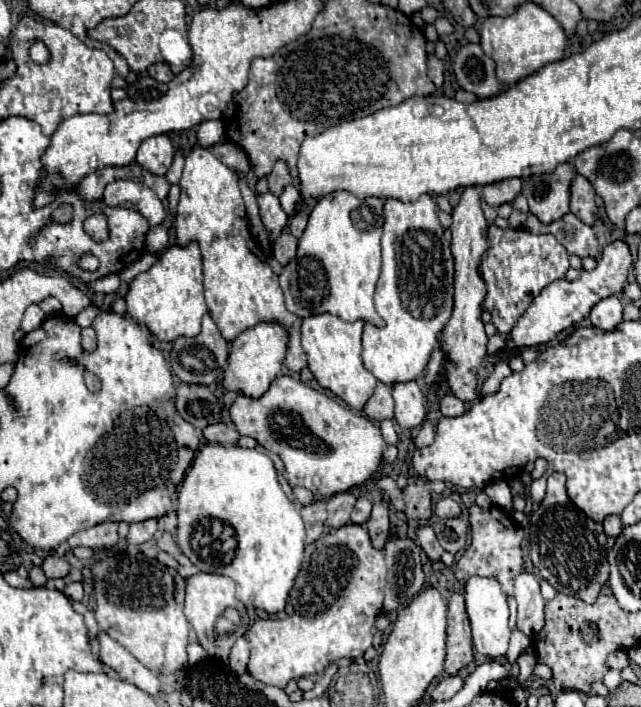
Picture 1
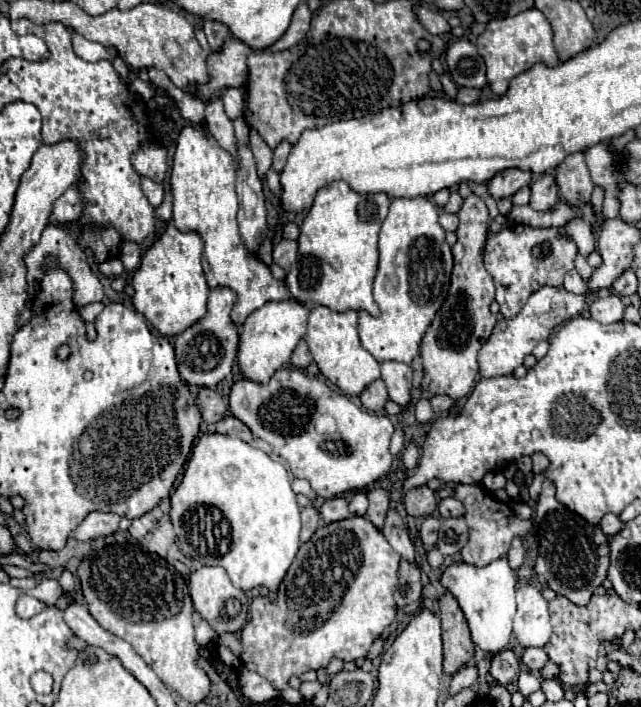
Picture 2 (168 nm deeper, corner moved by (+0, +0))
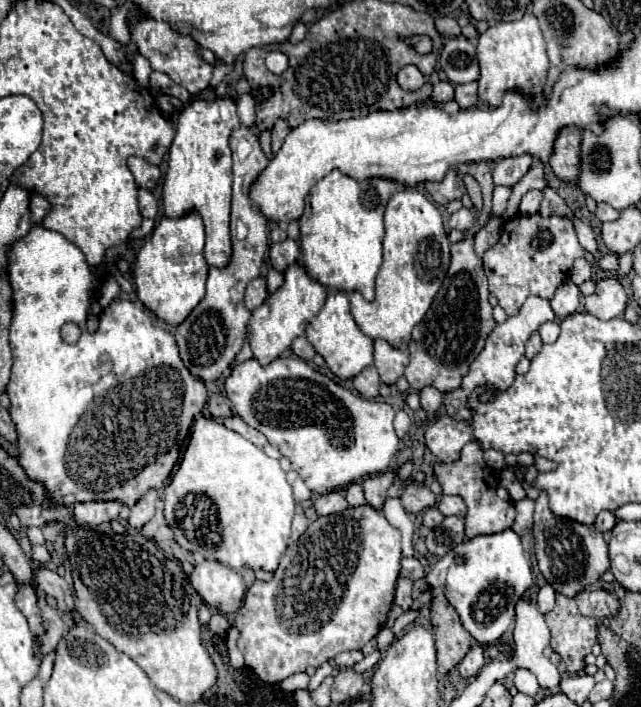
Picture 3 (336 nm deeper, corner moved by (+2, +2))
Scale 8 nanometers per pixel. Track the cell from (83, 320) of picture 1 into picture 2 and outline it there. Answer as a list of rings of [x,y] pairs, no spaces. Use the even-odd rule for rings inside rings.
[[[94,302],[94,304],[88,304],[88,306],[82,306],[80,308],[80,316],[84,322],[94,322],[94,318],[102,312],[102,304],[100,302]]]

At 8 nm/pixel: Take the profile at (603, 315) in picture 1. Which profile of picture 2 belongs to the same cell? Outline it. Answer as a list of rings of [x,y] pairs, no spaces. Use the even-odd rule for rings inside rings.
[[[610,294],[606,298],[596,298],[592,304],[590,304],[590,314],[594,320],[598,320],[600,324],[614,324],[614,322],[620,322],[622,320],[622,314],[624,314],[624,304],[620,300],[620,296],[616,294]]]

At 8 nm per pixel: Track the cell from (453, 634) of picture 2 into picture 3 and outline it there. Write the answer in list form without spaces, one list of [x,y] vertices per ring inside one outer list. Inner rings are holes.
[[[434,592],[432,598],[432,626],[438,650],[438,672],[446,674],[470,652],[472,636],[464,630],[458,612],[442,592]]]

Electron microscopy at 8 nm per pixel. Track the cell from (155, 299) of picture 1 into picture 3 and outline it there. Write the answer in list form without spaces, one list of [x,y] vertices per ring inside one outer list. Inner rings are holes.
[[[188,214],[180,220],[162,218],[150,240],[140,248],[134,264],[134,282],[140,302],[170,326],[182,324],[196,304],[204,298],[208,264],[202,256],[204,224],[198,214]]]

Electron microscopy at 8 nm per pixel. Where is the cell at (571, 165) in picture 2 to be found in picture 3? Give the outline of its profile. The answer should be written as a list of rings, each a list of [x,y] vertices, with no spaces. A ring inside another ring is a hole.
[[[566,128],[556,140],[556,150],[548,164],[562,182],[576,182],[580,176],[580,136],[578,128]]]

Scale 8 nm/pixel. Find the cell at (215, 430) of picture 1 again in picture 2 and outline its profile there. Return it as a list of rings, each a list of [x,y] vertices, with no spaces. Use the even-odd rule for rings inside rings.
[[[234,416],[222,418],[222,422],[216,424],[216,432],[228,434],[228,436],[238,436],[238,438],[242,438],[244,442],[252,442],[252,440],[254,440],[254,434],[250,432],[250,428],[248,428],[244,422],[240,422],[238,418],[234,418]]]

